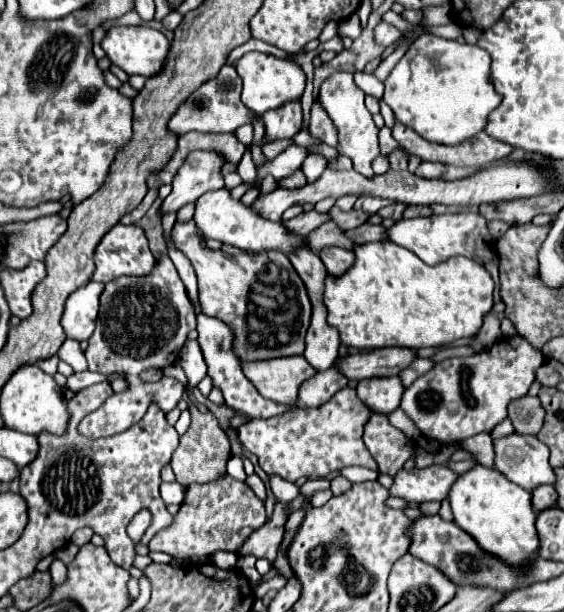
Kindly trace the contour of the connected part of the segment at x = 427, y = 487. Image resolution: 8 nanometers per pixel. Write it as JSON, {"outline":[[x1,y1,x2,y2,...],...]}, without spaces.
{"outline":[[427,466,427,468,413,468,411,472,401,468,393,476,393,486,389,488,391,496,399,496,407,502,429,502,429,500,443,500,449,494,451,484,457,480,457,474,451,472,447,466]]}

